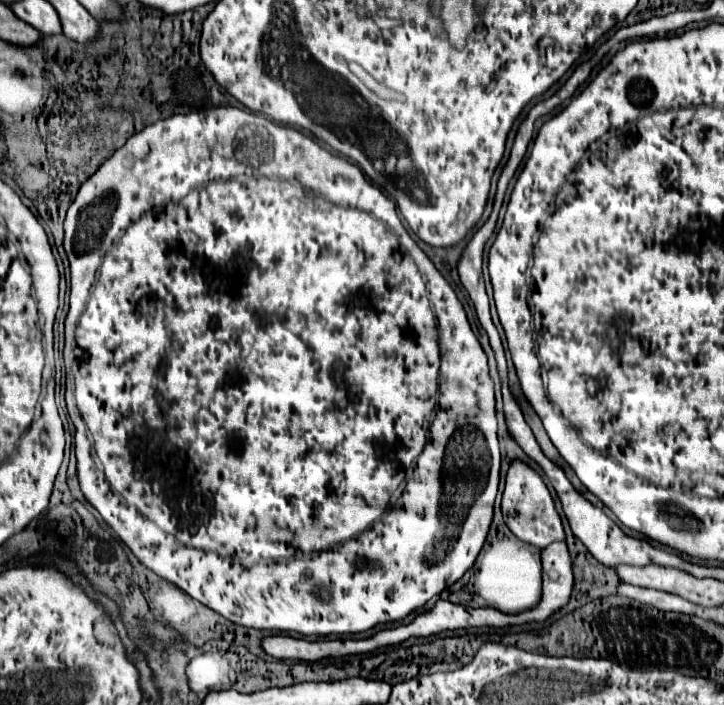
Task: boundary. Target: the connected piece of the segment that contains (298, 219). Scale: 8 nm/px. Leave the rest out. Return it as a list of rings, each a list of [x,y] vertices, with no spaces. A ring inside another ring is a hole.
[[[211,107],[211,109],[191,111],[185,115],[173,115],[169,119],[157,121],[157,123],[145,127],[143,131],[135,133],[119,151],[115,151],[115,155],[111,159],[107,159],[95,171],[95,175],[91,175],[79,187],[75,201],[71,203],[71,207],[67,211],[63,247],[67,251],[69,265],[71,265],[71,289],[69,289],[71,309],[69,309],[69,315],[65,319],[65,351],[63,351],[66,370],[65,401],[68,414],[75,427],[76,468],[81,491],[87,497],[87,501],[101,513],[103,521],[121,537],[121,541],[125,541],[125,545],[133,551],[133,555],[147,569],[151,569],[159,577],[175,583],[181,591],[185,591],[193,599],[201,601],[203,605],[211,607],[213,611],[217,611],[219,615],[229,619],[231,623],[261,629],[261,631],[287,631],[287,633],[293,631],[293,633],[299,633],[305,637],[309,637],[309,635],[363,633],[363,631],[375,627],[377,623],[389,623],[389,621],[399,621],[399,619],[407,617],[411,611],[423,607],[433,595],[441,593],[445,587],[459,581],[463,577],[463,573],[475,563],[475,557],[485,543],[485,537],[487,537],[487,531],[489,531],[489,525],[493,519],[493,501],[497,495],[499,461],[501,461],[499,443],[497,443],[493,381],[489,379],[487,355],[483,353],[477,337],[473,335],[473,329],[467,321],[465,309],[463,309],[461,301],[457,299],[455,291],[451,289],[451,285],[443,279],[443,275],[437,271],[435,265],[417,243],[412,244],[411,253],[407,251],[407,247],[401,245],[399,239],[403,235],[407,235],[407,231],[397,217],[395,202],[383,191],[381,192],[379,187],[369,183],[357,165],[349,163],[343,157],[331,155],[327,149],[319,147],[309,135],[305,135],[293,127],[277,125],[263,115],[255,115],[248,109],[239,107]],[[409,333],[437,333],[437,339],[425,337],[425,339],[417,339],[413,343]],[[429,421],[431,421],[431,431],[427,431]],[[93,449],[103,465],[103,471],[95,465]],[[413,461],[415,461],[415,469],[413,469],[411,477],[405,479],[405,473]],[[387,559],[395,559],[393,565],[387,565]]]

